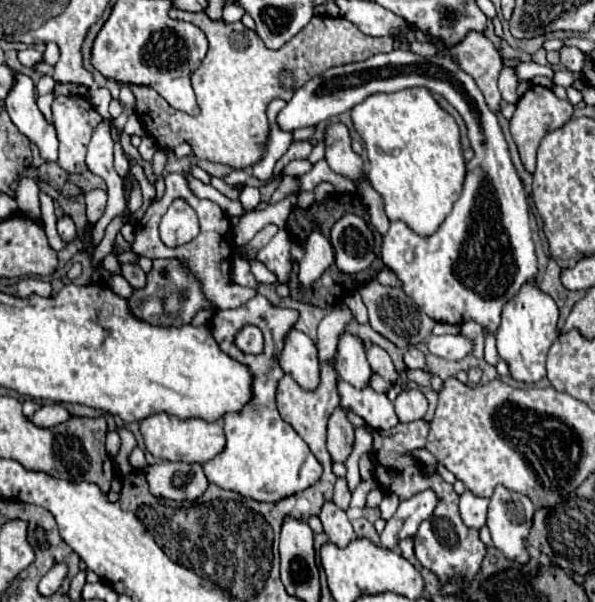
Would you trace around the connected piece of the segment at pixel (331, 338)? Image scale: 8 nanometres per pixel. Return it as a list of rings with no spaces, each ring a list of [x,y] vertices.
[[[333,308],[319,324],[317,330],[317,352],[319,362],[333,362],[335,350],[337,350],[337,338],[345,330],[347,322],[353,318],[349,308]]]

